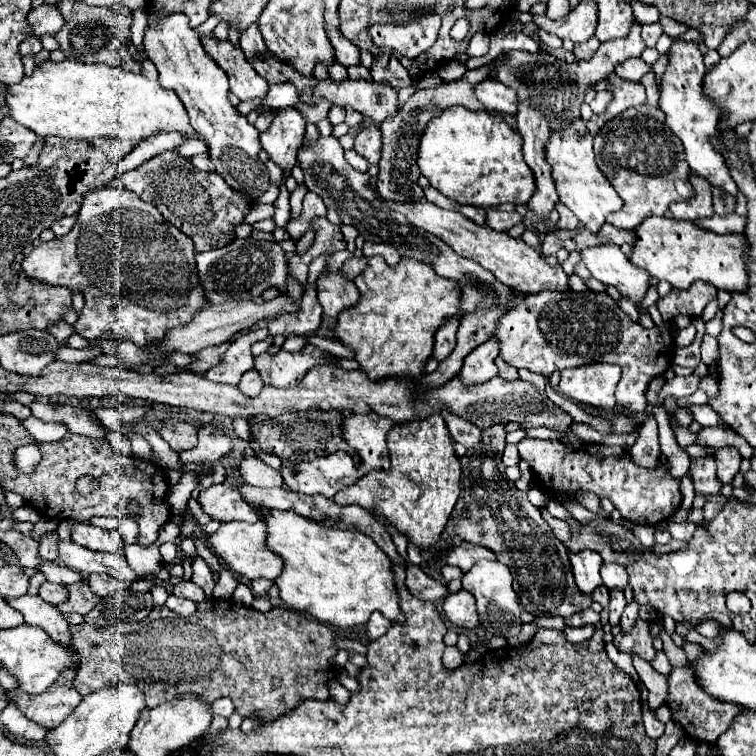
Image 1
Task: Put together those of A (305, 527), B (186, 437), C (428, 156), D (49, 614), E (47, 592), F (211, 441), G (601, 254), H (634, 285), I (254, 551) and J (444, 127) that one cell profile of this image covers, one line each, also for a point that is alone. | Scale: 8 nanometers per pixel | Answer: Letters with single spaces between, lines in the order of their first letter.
A
B
C J
D
E
F
G H
I

